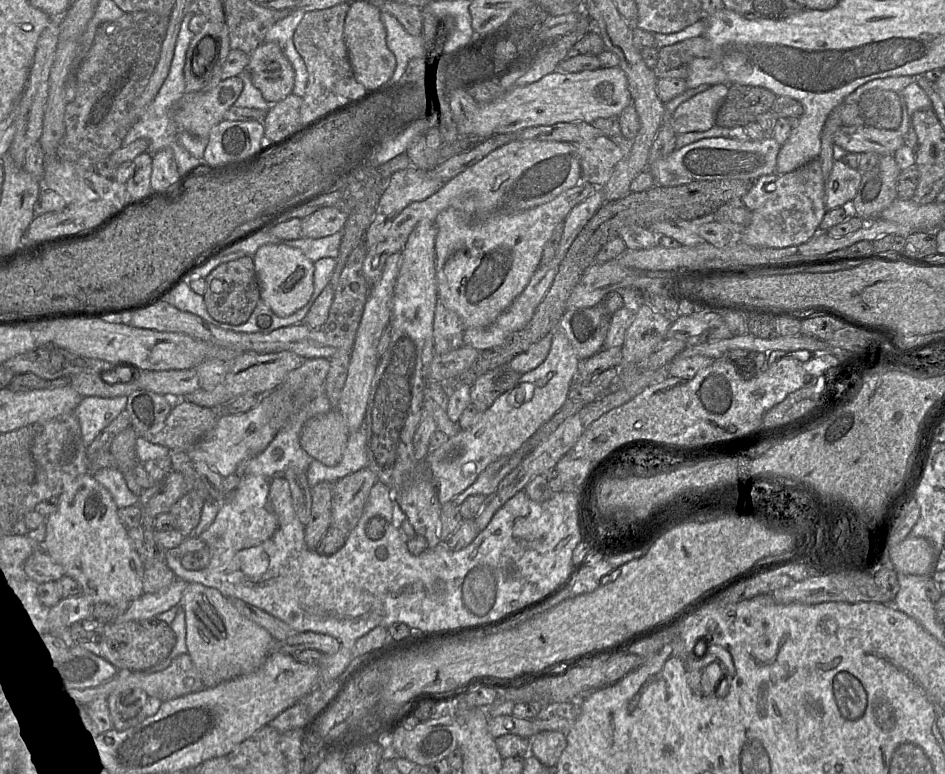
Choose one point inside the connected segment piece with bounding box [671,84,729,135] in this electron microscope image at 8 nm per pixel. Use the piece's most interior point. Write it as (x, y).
(697, 114)

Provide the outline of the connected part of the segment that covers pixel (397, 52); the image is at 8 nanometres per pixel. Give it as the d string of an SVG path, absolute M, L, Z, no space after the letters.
M382 11L381 19L386 29L387 46L396 58L395 71L391 79L385 83L389 84L401 80L411 59L419 57L424 60L427 56L427 48L422 35L409 34L391 14Z

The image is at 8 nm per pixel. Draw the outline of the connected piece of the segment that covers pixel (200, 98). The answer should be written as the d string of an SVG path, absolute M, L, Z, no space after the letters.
M238 77L221 81L207 91L185 93L169 111L179 130L209 138L214 126L223 121L226 111L234 105L243 90Z

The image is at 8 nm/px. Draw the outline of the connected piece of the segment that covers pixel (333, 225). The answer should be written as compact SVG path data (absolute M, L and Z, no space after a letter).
M336 206L324 207L302 219L302 238L323 238L341 231L348 216Z

